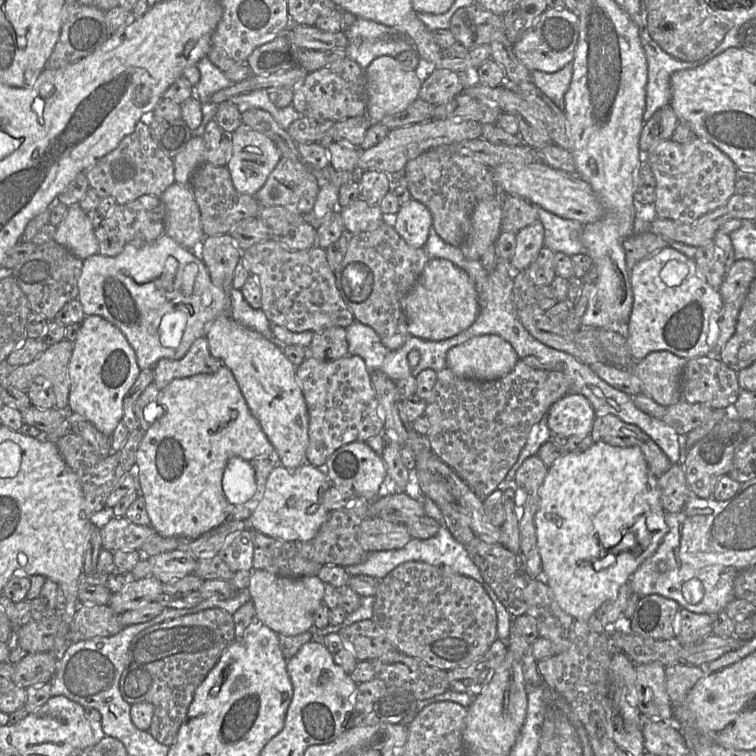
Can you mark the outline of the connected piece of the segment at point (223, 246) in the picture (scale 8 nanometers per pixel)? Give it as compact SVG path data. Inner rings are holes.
M229 234L205 236L198 249L212 283L224 290L232 287L235 268L242 252Z

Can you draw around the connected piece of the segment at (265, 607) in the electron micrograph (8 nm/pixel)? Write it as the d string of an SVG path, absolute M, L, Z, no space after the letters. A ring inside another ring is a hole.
M252 570L246 589L260 621L278 635L293 636L314 629L314 614L323 603L325 583L317 576L283 577L266 570Z

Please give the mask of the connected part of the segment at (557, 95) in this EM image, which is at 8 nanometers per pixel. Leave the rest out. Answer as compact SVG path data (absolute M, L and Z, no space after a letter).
M569 63L554 73L532 71L531 81L544 93L554 104L565 113L564 96L571 83L573 65Z

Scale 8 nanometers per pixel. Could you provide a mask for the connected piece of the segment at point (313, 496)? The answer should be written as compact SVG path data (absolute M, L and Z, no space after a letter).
M308 462L295 469L277 463L267 478L262 500L247 520L247 528L288 542L311 540L328 518L323 498L330 486L327 474Z

